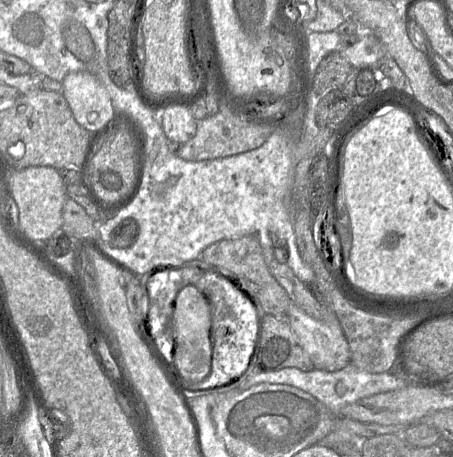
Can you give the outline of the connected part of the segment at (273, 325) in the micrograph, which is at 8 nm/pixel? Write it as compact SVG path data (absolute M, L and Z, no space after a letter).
M265 314L262 319L262 332L260 338L257 339L255 351L253 353L249 366L242 377L239 377L237 380L232 381L220 388L189 391L187 393L187 396L189 398L194 398L210 394L226 393L228 391L232 391L232 389L238 389L240 384L250 376L256 365L260 370L264 372L276 371L282 368L297 368L305 372L315 369L314 364L309 358L308 354L298 343L298 340L292 332L288 322L284 318L276 318L273 315Z

